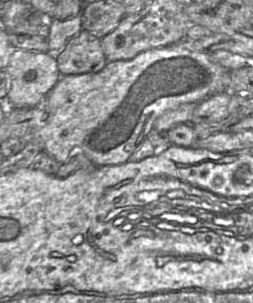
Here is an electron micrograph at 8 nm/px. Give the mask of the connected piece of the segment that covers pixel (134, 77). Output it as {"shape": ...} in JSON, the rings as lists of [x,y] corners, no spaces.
{"shape":[[[172,44],[141,52],[130,60],[107,61],[105,67],[97,73],[61,76],[43,101],[47,123],[25,141],[37,141],[43,152],[59,164],[76,156],[88,158],[97,167],[125,164],[154,129],[155,121],[163,113],[186,103],[199,103],[209,96],[230,91],[231,70],[212,61],[210,54]]]}

